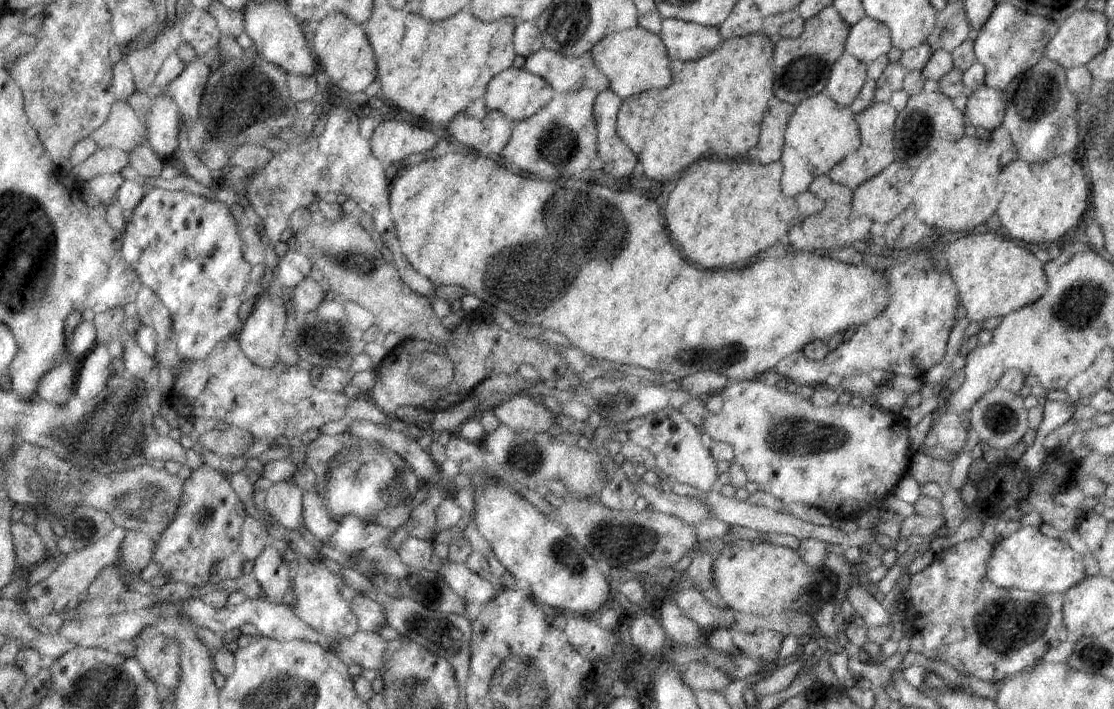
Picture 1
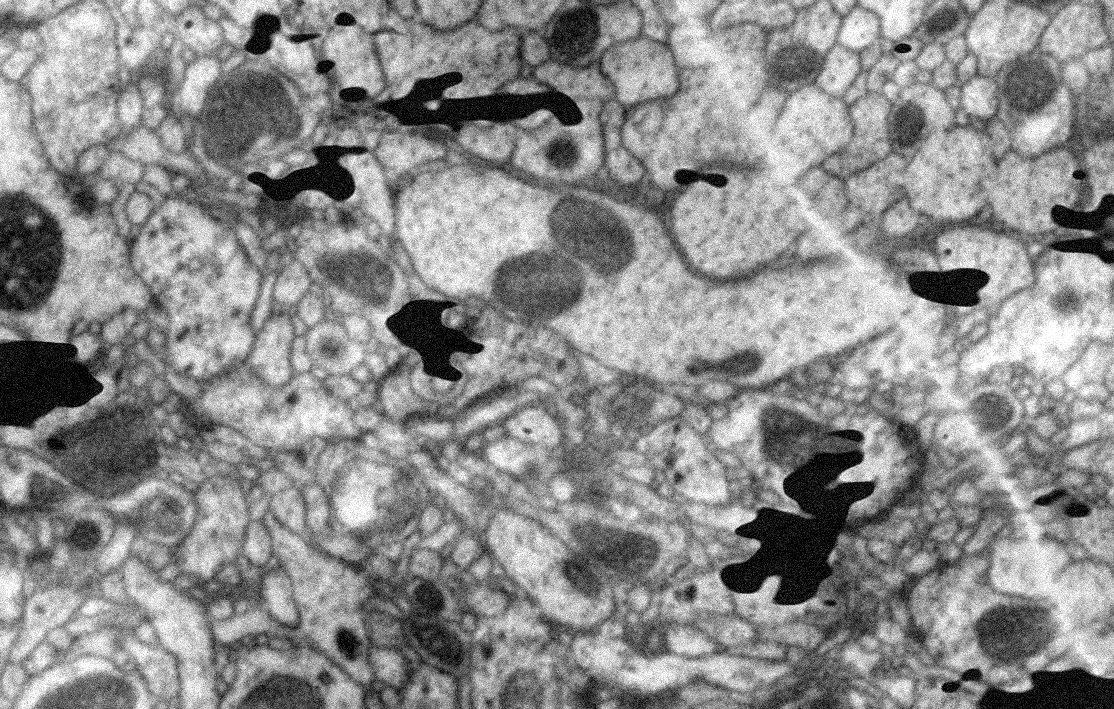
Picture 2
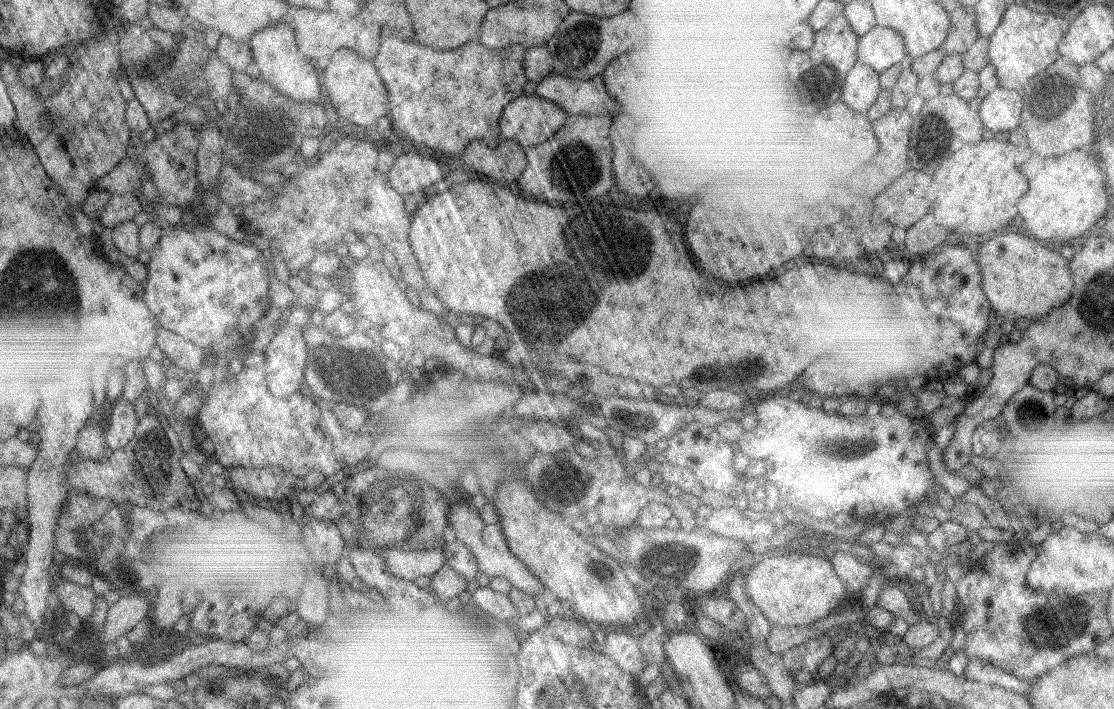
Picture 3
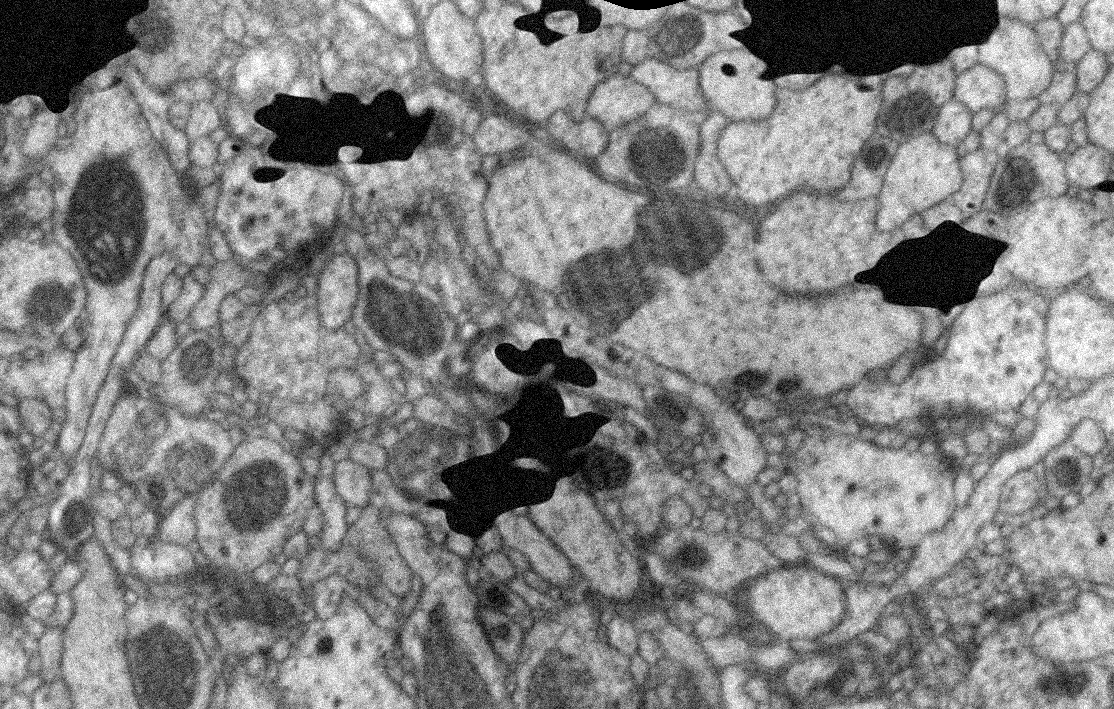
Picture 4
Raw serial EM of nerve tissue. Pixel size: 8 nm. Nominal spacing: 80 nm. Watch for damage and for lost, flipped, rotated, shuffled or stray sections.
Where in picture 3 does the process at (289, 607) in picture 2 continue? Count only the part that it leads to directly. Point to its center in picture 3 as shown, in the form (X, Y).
(313, 606)

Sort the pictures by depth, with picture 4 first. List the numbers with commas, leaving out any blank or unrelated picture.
4, 3, 1, 2

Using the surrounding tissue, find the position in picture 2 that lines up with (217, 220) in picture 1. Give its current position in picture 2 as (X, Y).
(223, 230)

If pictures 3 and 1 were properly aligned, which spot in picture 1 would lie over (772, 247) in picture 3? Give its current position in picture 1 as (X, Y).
(750, 233)

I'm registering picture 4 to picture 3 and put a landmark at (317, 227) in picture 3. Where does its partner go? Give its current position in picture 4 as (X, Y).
(394, 171)

